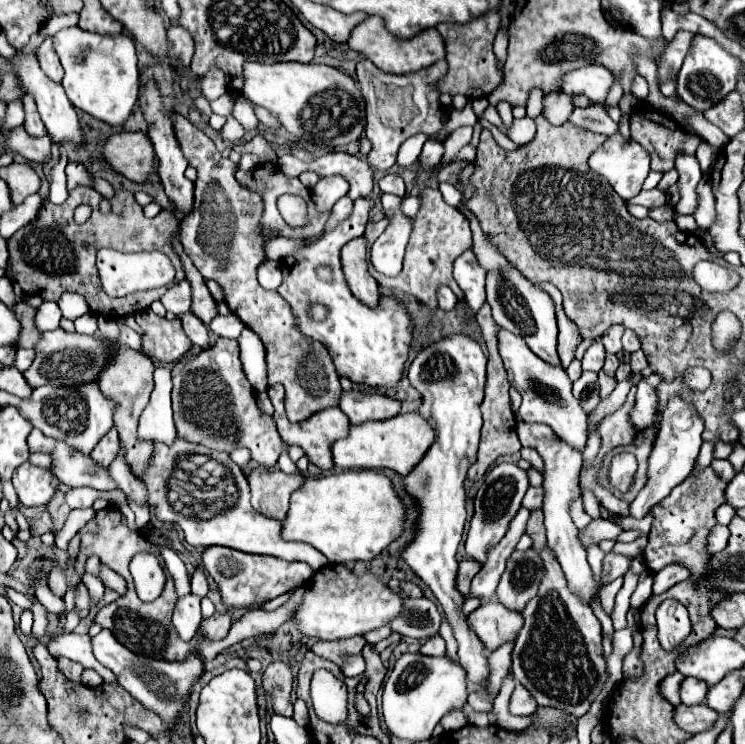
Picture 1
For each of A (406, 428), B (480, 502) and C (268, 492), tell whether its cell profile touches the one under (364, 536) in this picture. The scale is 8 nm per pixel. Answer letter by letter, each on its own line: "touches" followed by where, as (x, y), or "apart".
A: touches (359, 469)
B: apart
C: touches (290, 498)

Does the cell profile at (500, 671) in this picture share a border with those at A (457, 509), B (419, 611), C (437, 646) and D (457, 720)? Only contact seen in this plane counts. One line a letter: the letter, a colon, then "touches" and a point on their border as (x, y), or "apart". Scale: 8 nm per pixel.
A: touches (490, 669)
B: apart
C: apart
D: apart

